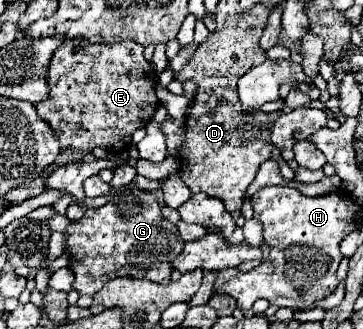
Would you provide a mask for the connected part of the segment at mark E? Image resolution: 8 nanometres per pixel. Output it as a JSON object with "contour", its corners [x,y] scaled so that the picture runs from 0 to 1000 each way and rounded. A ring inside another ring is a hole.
{"contour":[[[176,125],[154,149],[127,228],[138,289],[99,319],[105,350],[138,368],[171,441],[171,465],[143,495],[143,514],[231,483],[259,447],[342,459],[364,422],[358,398],[402,386],[435,325],[435,295],[424,271],[430,210],[391,161],[397,143],[375,125],[314,137]]]}

